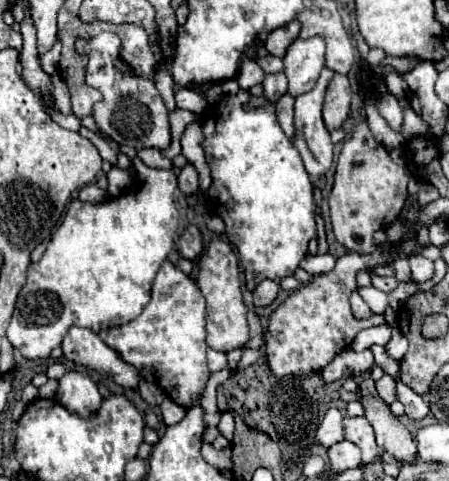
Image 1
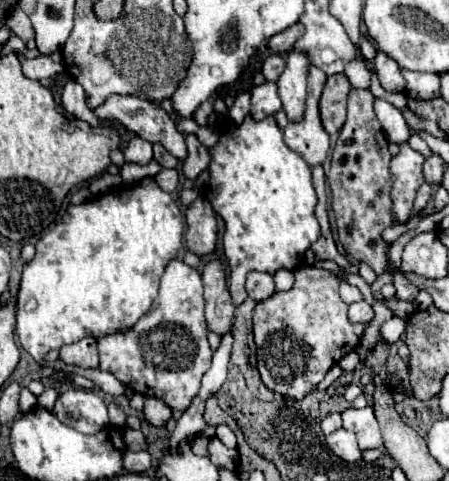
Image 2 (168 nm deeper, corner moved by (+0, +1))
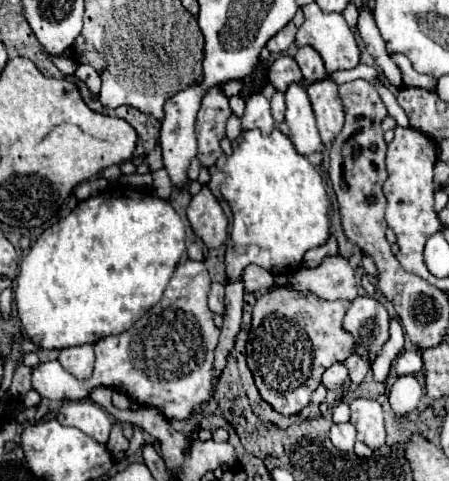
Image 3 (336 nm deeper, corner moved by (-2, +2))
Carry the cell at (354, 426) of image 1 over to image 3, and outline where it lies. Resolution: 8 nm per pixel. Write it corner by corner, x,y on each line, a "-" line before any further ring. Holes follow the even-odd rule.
354,399
350,403
350,423
358,431
358,439
370,449
384,445
384,413
378,401
374,399

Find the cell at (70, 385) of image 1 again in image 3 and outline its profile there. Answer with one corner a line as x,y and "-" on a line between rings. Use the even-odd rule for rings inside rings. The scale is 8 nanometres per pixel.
90,399
66,401
58,409
56,419
62,425
78,427
86,435
94,437
98,443
106,443
108,435
110,435
110,429
112,429
112,419
110,419
108,411
102,405
98,405

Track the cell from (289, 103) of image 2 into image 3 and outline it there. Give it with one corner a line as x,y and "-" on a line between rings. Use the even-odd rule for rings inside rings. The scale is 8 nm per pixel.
290,83
284,97
286,97
286,125
290,127
290,137
296,151
300,155
324,151
306,87
300,83

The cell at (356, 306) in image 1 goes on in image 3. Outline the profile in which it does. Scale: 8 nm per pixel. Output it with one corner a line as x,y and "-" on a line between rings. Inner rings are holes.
356,297
344,317
344,329
358,339
356,353
374,359
388,339
388,313
372,297

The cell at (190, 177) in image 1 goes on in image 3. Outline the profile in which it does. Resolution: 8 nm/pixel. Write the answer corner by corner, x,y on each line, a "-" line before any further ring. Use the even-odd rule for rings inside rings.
214,87
210,89
210,93
206,93
206,97
202,99
202,107
198,111
196,117
196,139
198,139
198,159
202,167
212,167
216,163
216,159
222,155
222,147
220,147
220,139
226,133
226,121
232,115
230,107
228,107
228,97
222,93
222,87

